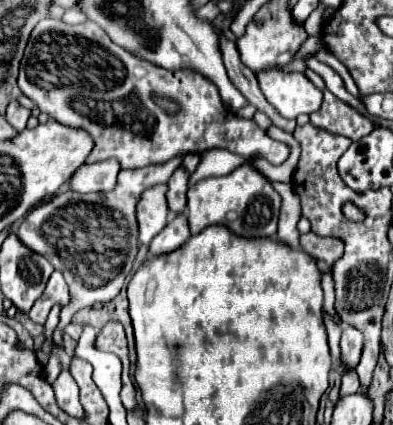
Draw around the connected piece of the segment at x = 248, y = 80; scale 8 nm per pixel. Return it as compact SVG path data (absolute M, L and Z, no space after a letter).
M221 36L221 54L223 54L223 62L225 62L225 68L227 68L229 80L235 84L235 88L237 88L241 94L245 94L247 102L253 104L257 110L265 112L265 114L271 118L271 122L273 122L275 126L279 126L281 130L293 132L295 120L285 120L285 118L281 118L281 114L277 114L277 110L273 110L273 106L269 106L269 102L265 100L265 96L263 96L261 90L259 90L255 72L249 70L249 68L241 62L235 42L229 42L229 40L225 40L225 38Z

